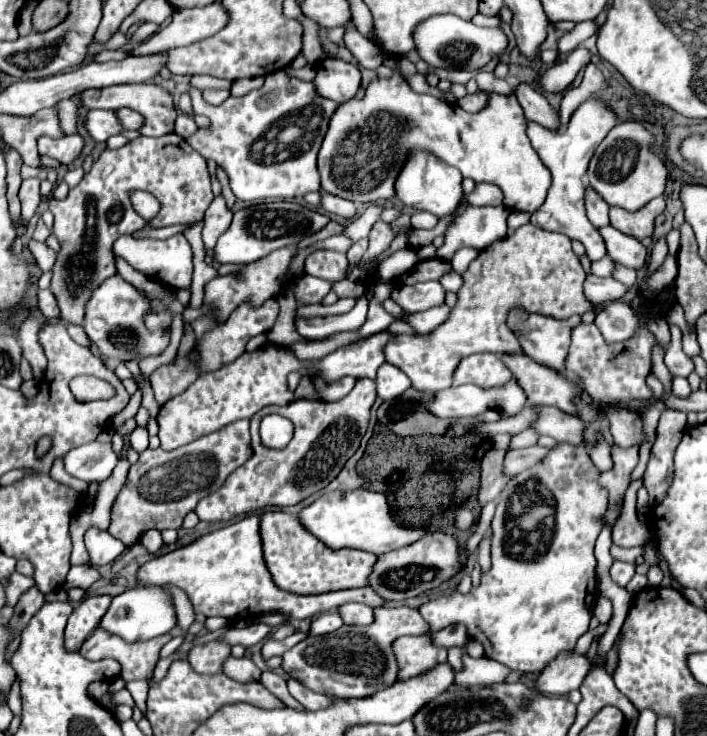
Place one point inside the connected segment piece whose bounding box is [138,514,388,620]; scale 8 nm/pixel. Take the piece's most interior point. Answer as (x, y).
(224, 573)

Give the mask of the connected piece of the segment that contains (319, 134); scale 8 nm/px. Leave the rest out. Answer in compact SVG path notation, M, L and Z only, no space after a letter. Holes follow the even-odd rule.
M278 70L266 76L262 88L248 92L246 96L230 96L220 106L210 106L200 96L198 88L190 90L192 106L196 114L204 114L210 120L208 128L198 128L186 142L204 156L204 160L214 160L228 176L230 188L238 200L252 202L260 198L298 198L306 192L320 190L320 174L316 168L316 156L320 144L326 136L332 114L338 102L320 96L314 82L304 82L290 76L286 70ZM306 110L306 134L294 144L280 144L270 132L274 128L284 128L282 120Z

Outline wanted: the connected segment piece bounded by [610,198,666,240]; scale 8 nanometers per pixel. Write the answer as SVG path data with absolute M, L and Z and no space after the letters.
M654 198L652 202L648 202L644 208L636 210L636 212L628 212L618 206L610 206L610 224L616 230L642 240L652 234L654 218L658 214L662 214L664 208L666 208L664 198Z

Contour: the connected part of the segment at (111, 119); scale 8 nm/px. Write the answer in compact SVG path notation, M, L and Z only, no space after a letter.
M90 110L86 118L86 128L96 142L106 142L110 136L124 132L122 124L112 110Z

